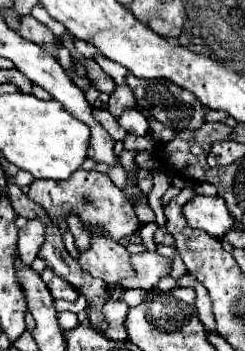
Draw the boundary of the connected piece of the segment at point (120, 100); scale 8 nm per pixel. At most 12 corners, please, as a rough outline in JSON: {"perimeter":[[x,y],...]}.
{"perimeter":[[116,86],[108,110],[118,118],[124,110],[136,108],[130,88]]}

